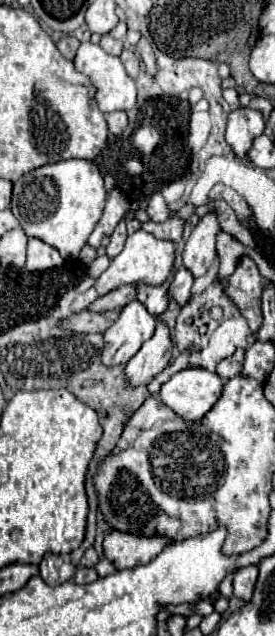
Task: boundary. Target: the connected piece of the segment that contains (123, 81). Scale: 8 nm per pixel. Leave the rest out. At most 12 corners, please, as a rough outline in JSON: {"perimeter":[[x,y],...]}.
{"perimeter":[[96,43],[74,57],[96,85],[102,113],[136,105],[136,83],[120,57]]}

